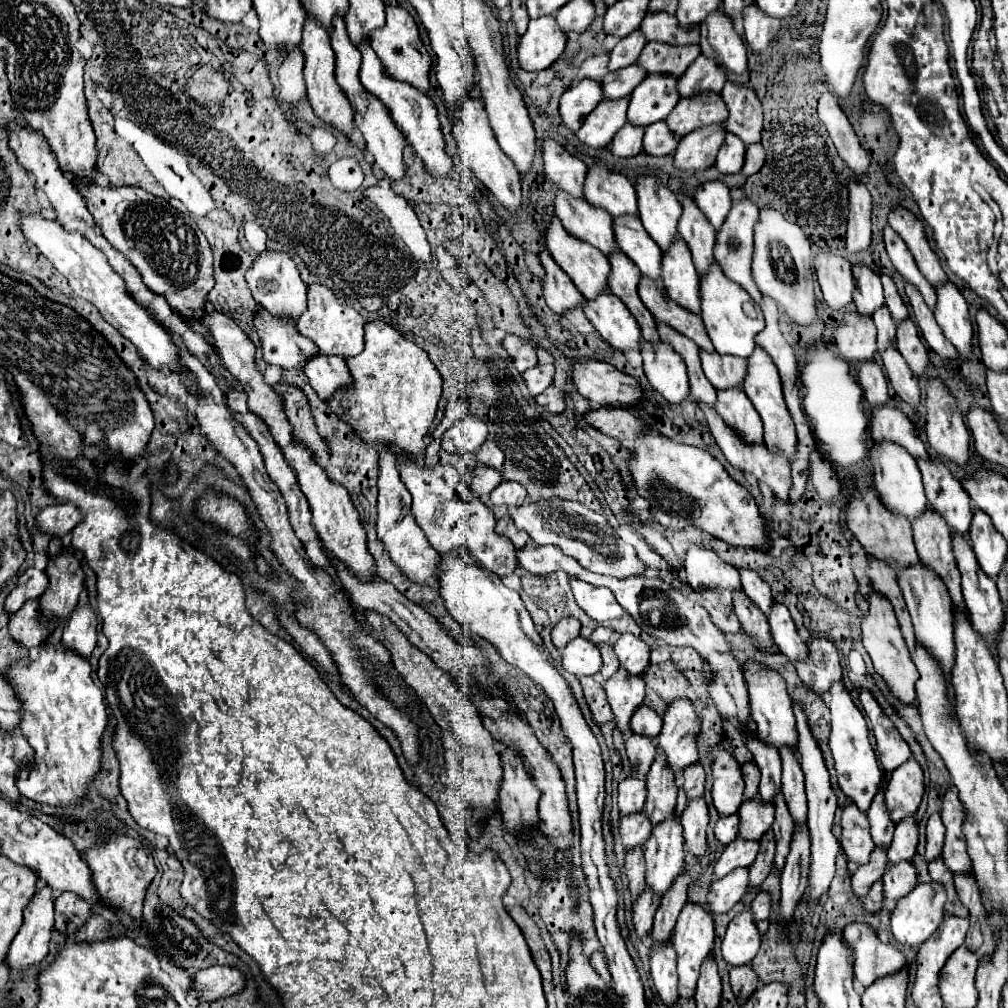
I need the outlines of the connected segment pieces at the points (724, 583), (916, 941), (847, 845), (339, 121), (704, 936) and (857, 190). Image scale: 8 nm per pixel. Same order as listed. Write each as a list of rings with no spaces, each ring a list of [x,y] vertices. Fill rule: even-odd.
[[[690,545],[684,559],[688,583],[724,615],[732,613],[732,591],[740,589],[738,569],[724,563],[710,547]]]
[[[918,883],[892,911],[892,933],[898,943],[920,947],[944,919],[946,889],[942,883]]]
[[[848,803],[842,811],[842,835],[840,845],[854,865],[864,865],[870,861],[870,853],[874,851],[874,841],[868,829],[868,817],[854,803]]]
[[[306,17],[306,23],[302,29],[300,51],[304,53],[304,81],[306,81],[308,101],[314,109],[314,113],[350,137],[354,131],[354,111],[352,111],[350,103],[346,101],[346,95],[342,93],[342,89],[334,81],[334,51],[330,49],[328,31],[314,17]]]
[[[688,901],[682,907],[682,913],[676,921],[676,927],[674,927],[674,933],[672,933],[672,943],[674,943],[674,949],[678,953],[678,975],[680,975],[678,989],[686,997],[694,995],[700,965],[714,947],[714,919],[712,919],[712,915],[700,903]]]
[[[856,177],[848,181],[848,225],[846,225],[846,249],[850,253],[870,247],[872,237],[872,197],[864,183]]]

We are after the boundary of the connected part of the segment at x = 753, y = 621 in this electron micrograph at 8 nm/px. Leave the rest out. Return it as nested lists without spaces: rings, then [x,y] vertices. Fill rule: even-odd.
[[[742,589],[734,591],[734,613],[736,613],[736,617],[742,625],[742,631],[746,635],[750,635],[764,651],[772,649],[768,619],[762,615],[758,605],[754,605],[750,601],[750,597],[746,597],[746,593]]]

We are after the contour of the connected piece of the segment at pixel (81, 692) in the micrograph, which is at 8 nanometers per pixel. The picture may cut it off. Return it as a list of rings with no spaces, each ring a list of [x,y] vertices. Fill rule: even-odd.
[[[50,641],[40,643],[40,653],[36,657],[20,657],[10,663],[4,679],[12,685],[18,701],[20,701],[20,715],[22,723],[20,729],[24,737],[28,739],[30,747],[34,749],[34,757],[28,763],[30,775],[26,779],[18,779],[16,787],[20,793],[32,801],[58,805],[58,807],[72,807],[78,803],[84,793],[88,791],[88,785],[92,783],[94,775],[98,773],[100,763],[100,737],[106,729],[108,717],[104,713],[104,697],[102,691],[94,685],[90,673],[90,663],[74,653],[70,647],[66,647],[62,641],[52,645]]]

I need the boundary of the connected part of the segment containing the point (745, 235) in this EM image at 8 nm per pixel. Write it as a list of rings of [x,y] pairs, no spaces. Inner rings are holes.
[[[742,199],[742,201],[734,201],[732,203],[732,209],[730,209],[730,215],[726,217],[726,221],[722,223],[722,227],[718,229],[718,235],[716,235],[716,245],[714,245],[714,259],[716,263],[724,269],[726,277],[730,277],[732,281],[736,281],[738,285],[742,285],[750,297],[760,303],[762,301],[762,293],[758,291],[754,279],[752,279],[752,273],[750,273],[750,263],[752,263],[752,229],[758,221],[758,207],[750,201],[750,199]]]

